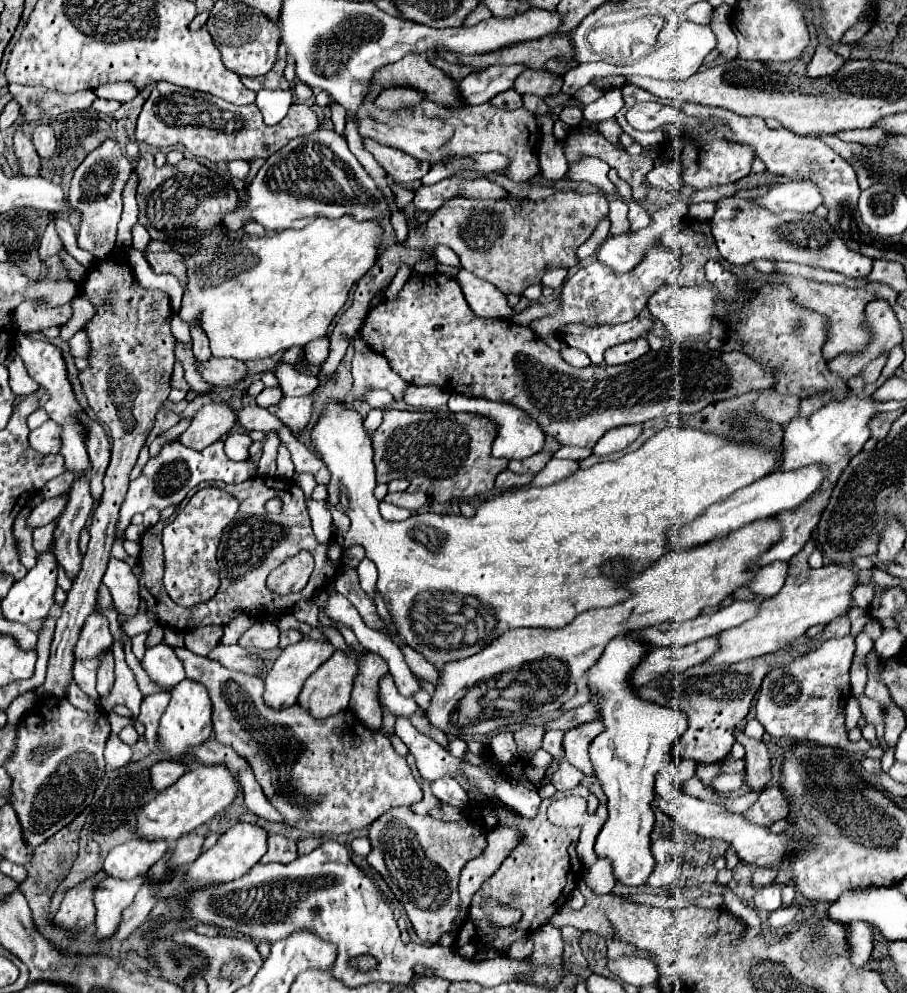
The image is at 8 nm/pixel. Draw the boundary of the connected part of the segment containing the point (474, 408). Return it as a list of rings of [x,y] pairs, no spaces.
[[[450,395],[448,409],[454,413],[476,413],[482,417],[488,417],[496,425],[496,439],[492,443],[492,455],[494,457],[506,457],[506,459],[524,459],[534,453],[538,453],[544,445],[544,433],[542,429],[534,423],[530,415],[526,415],[522,409],[504,403],[504,401],[488,401],[488,399],[478,399],[478,397],[466,397],[466,395]]]

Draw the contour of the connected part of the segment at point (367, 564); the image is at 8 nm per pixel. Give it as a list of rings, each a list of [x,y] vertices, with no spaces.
[[[364,559],[358,565],[358,575],[360,575],[360,583],[362,583],[364,591],[368,591],[372,595],[372,599],[374,599],[374,585],[376,585],[376,579],[378,579],[376,565],[370,559]]]

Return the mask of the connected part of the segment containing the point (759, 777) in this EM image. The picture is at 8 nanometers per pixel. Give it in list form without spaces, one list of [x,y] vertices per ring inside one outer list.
[[[734,731],[734,739],[746,749],[746,785],[750,787],[750,791],[762,791],[772,777],[772,765],[766,745],[762,741],[746,737],[742,731]]]

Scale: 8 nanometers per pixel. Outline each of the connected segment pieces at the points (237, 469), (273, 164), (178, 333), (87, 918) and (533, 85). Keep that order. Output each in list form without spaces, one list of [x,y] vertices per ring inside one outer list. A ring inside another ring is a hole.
[[[172,439],[170,443],[164,443],[160,453],[150,457],[144,465],[138,479],[130,481],[130,489],[126,493],[126,499],[120,507],[120,515],[116,521],[116,537],[120,539],[124,535],[124,529],[130,525],[132,515],[144,513],[150,507],[156,507],[158,511],[182,503],[182,499],[188,495],[192,487],[196,487],[202,481],[224,481],[224,483],[242,483],[250,479],[256,473],[256,465],[252,461],[232,461],[224,453],[224,441],[216,441],[210,447],[202,451],[188,449],[178,439]]]
[[[318,129],[310,135],[292,139],[282,151],[266,159],[248,183],[244,195],[246,199],[240,199],[238,207],[224,215],[220,223],[224,235],[236,233],[248,223],[258,223],[266,231],[284,231],[302,229],[322,215],[334,219],[352,213],[358,221],[390,215],[376,183],[348,149],[346,139],[334,129]]]
[[[176,313],[172,315],[172,335],[182,343],[182,345],[190,345],[190,327],[186,323],[182,323]]]
[[[96,871],[76,887],[68,889],[60,903],[58,913],[54,915],[54,921],[72,931],[82,931],[86,925],[92,925],[96,917],[94,895],[106,877],[108,877],[106,871]]]
[[[524,71],[522,75],[518,75],[518,79],[514,83],[514,89],[518,93],[534,93],[538,97],[558,93],[560,87],[562,87],[562,77],[556,77],[550,71],[542,71],[542,73]],[[556,81],[558,81],[558,89],[556,89]]]

